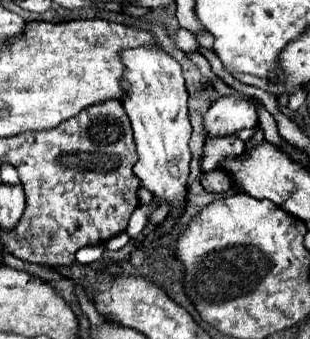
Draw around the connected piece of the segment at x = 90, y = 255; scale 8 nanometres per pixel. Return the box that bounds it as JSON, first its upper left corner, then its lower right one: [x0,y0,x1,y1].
[76,245,104,265]

